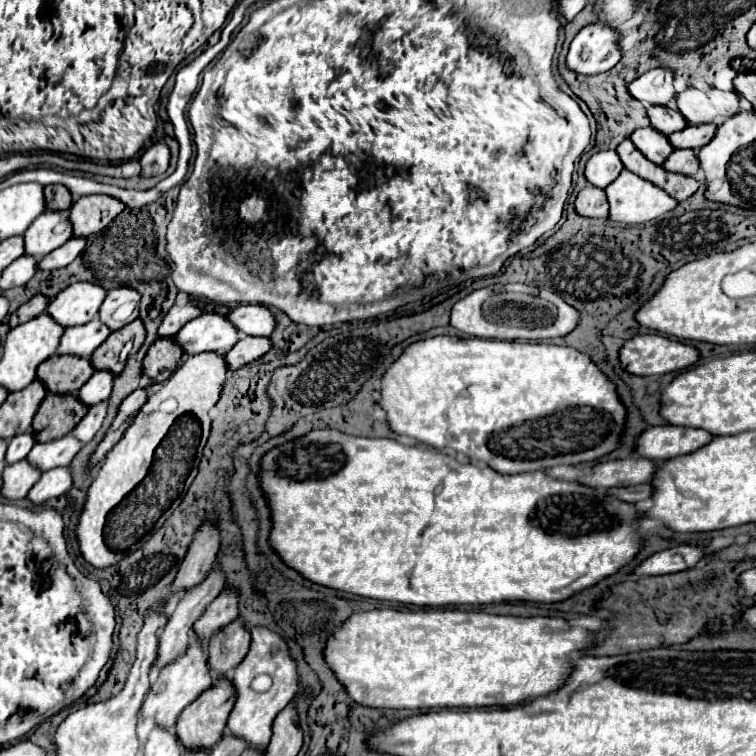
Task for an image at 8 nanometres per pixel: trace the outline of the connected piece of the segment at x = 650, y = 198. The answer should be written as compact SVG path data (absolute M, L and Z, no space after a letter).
M621 171L621 175L605 189L607 201L611 205L609 219L627 225L647 223L677 205L677 199L665 195L661 187L633 175L631 171Z

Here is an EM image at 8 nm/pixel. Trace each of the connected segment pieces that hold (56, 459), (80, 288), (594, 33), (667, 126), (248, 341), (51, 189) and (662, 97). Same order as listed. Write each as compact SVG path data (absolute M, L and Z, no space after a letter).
M65 435L61 439L49 441L49 443L35 443L35 447L27 455L27 459L33 465L37 465L41 471L49 471L53 467L69 465L71 459L81 451L81 447L83 447L83 443L77 437Z
M79 281L63 289L47 307L47 313L63 327L83 325L91 321L101 303L105 301L107 291L101 285Z
M605 19L583 27L569 47L569 69L581 75L595 75L613 69L623 57L619 39L621 33L615 27L609 27Z
M647 107L647 115L651 119L651 125L665 135L681 131L689 125L685 123L685 117L677 109L671 109L671 107Z
M241 337L239 343L225 353L225 361L229 365L229 371L237 369L243 363L251 363L261 359L273 349L273 341L269 337Z
M47 185L45 187L45 199L47 199L47 209L57 209L57 211L65 211L71 207L73 197L71 191L65 185Z
M653 69L647 71L645 75L637 77L631 85L629 91L635 99L651 105L669 105L675 97L673 89L673 71L669 69Z

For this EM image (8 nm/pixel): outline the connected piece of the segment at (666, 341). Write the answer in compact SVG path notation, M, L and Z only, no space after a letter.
M637 335L621 347L621 363L633 375L665 375L701 359L699 349L663 335Z

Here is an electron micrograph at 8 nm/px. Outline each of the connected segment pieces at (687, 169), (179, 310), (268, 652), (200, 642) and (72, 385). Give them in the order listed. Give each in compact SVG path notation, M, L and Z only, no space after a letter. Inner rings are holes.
M675 149L663 163L663 167L667 171L673 173L683 173L683 175L695 175L699 171L699 163L697 163L697 155L693 153L693 149Z
M177 303L169 309L169 313L165 315L161 327L159 327L159 337L175 337L177 331L181 331L181 327L185 323L189 323L191 319L195 319L201 313L201 309L193 303Z
M259 625L259 627L253 627L251 629L251 647L245 655L245 659L235 667L233 671L233 685L235 685L235 691L237 691L237 701L235 701L235 707L229 715L229 721L227 721L227 729L237 735L237 737L243 737L249 747L267 747L269 745L269 739L271 739L271 725L273 725L273 719L275 715L297 695L299 691L299 671L297 671L297 663L295 659L291 657L291 651L289 651L289 645L287 641L277 635L275 631ZM257 675L271 675L273 679L273 685L269 691L265 693L257 693L251 689L251 681L257 677Z
M191 635L189 641L189 651L181 655L181 659L175 659L169 663L169 667L163 667L159 671L159 677L151 685L151 691L147 693L147 699L141 707L141 717L155 717L159 725L163 727L173 727L181 711L193 703L209 685L213 683L209 675L209 663L207 663L207 643L205 639L197 639L197 635Z
M53 355L37 369L37 379L45 383L49 393L75 393L95 373L91 359L77 355Z

